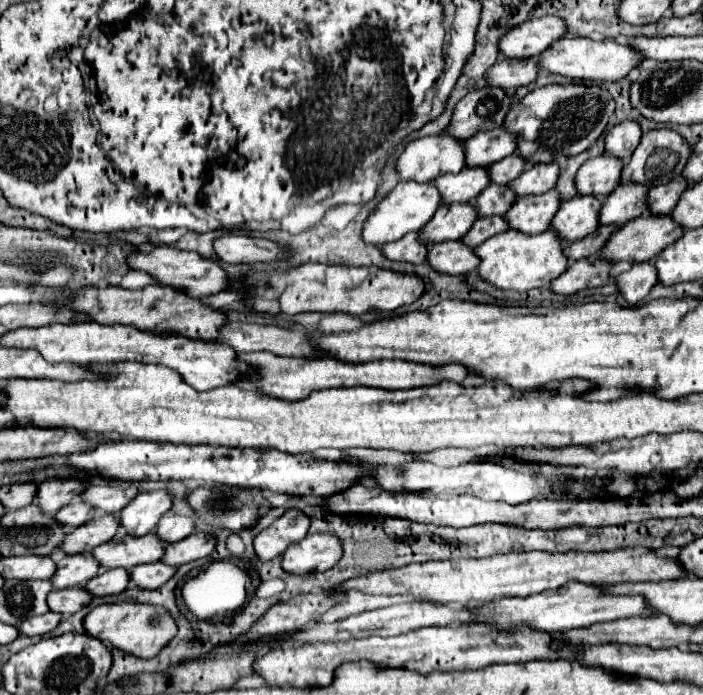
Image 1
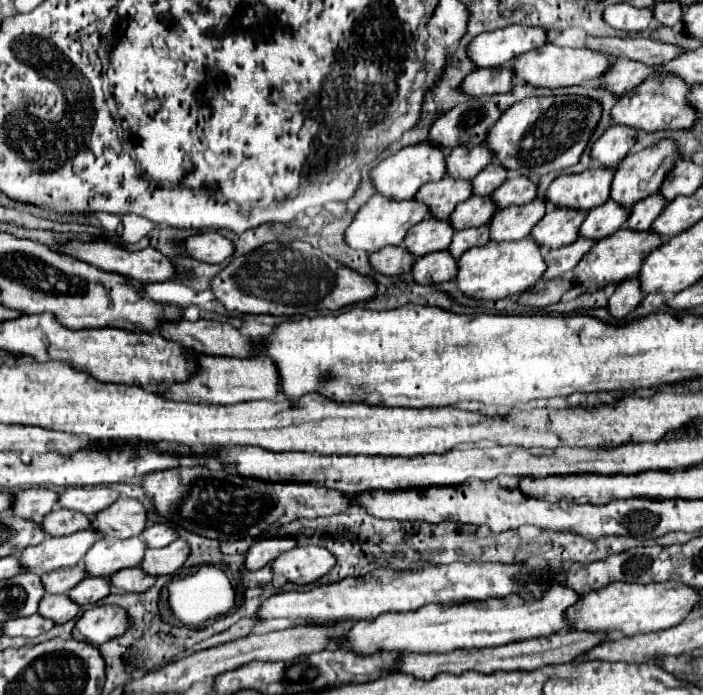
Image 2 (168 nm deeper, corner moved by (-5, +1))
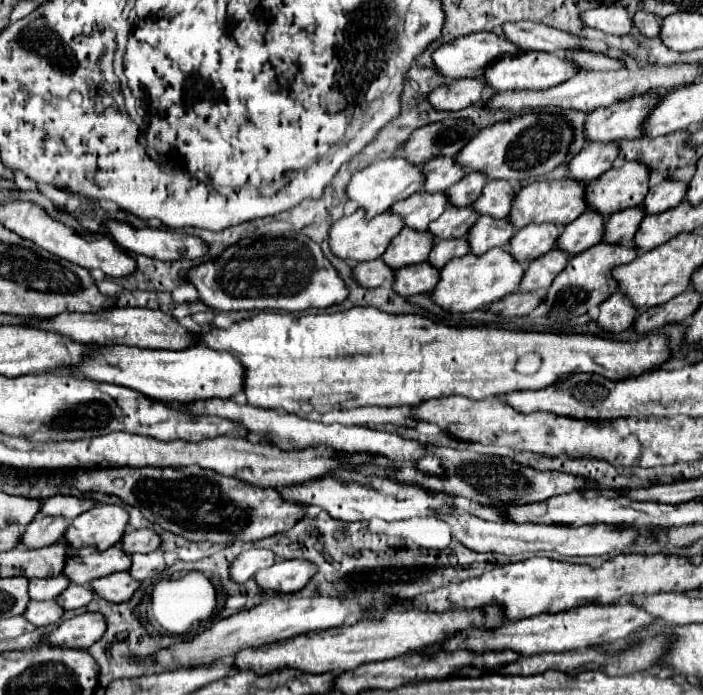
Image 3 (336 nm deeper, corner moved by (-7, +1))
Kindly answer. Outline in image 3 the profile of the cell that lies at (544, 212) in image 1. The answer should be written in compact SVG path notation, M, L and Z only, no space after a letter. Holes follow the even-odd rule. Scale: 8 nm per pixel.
M488 215L480 217L470 229L470 253L486 253L492 247L506 247L514 235L514 227L508 219L492 219Z

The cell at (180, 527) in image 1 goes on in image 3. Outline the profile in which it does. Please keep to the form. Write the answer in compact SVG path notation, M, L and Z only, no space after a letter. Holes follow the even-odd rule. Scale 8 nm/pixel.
M134 529L126 533L126 539L122 539L122 547L128 553L150 553L160 547L162 539L154 529Z

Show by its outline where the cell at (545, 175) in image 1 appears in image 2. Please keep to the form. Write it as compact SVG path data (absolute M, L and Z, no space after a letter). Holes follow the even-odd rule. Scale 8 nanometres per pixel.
M508 175L506 181L490 195L494 199L494 205L498 209L510 207L510 205L526 205L536 197L536 183L528 181L526 177Z

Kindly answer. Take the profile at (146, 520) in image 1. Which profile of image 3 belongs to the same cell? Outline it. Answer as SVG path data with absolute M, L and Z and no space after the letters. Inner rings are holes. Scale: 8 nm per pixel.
M96 505L84 515L76 517L68 531L66 543L70 549L76 547L98 547L108 549L122 541L130 515L118 505Z

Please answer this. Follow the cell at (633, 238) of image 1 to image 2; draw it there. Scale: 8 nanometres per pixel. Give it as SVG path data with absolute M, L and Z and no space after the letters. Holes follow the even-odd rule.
M622 227L616 233L608 235L606 239L596 241L594 247L582 257L582 261L574 269L574 285L584 289L596 289L596 287L606 287L610 283L622 283L626 279L634 279L638 275L642 259L658 245L662 245L662 239L656 233L652 231L638 233L630 231L628 227Z

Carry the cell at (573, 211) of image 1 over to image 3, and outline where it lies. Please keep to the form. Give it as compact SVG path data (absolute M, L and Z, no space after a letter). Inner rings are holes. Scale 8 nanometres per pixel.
M540 223L536 227L522 227L510 239L510 251L520 263L530 263L540 255L552 251L560 237L560 227L552 223Z

